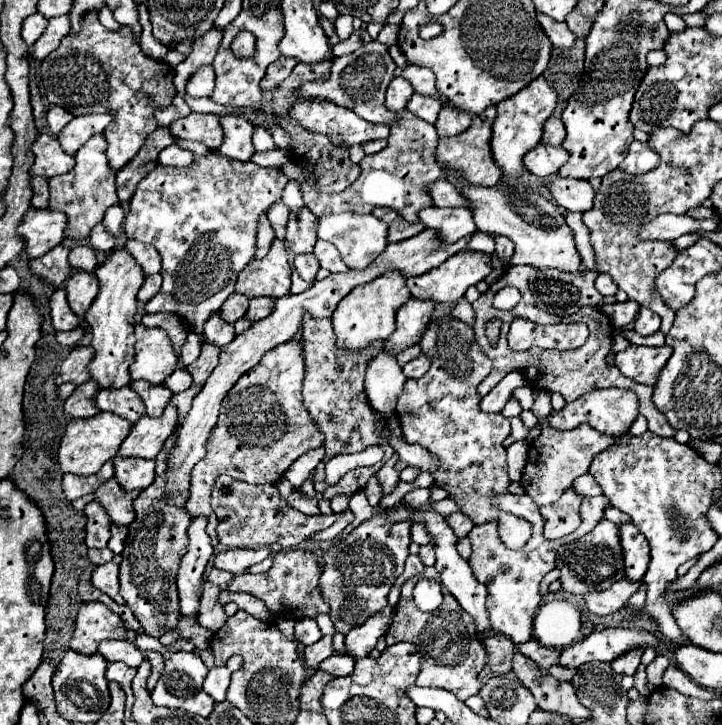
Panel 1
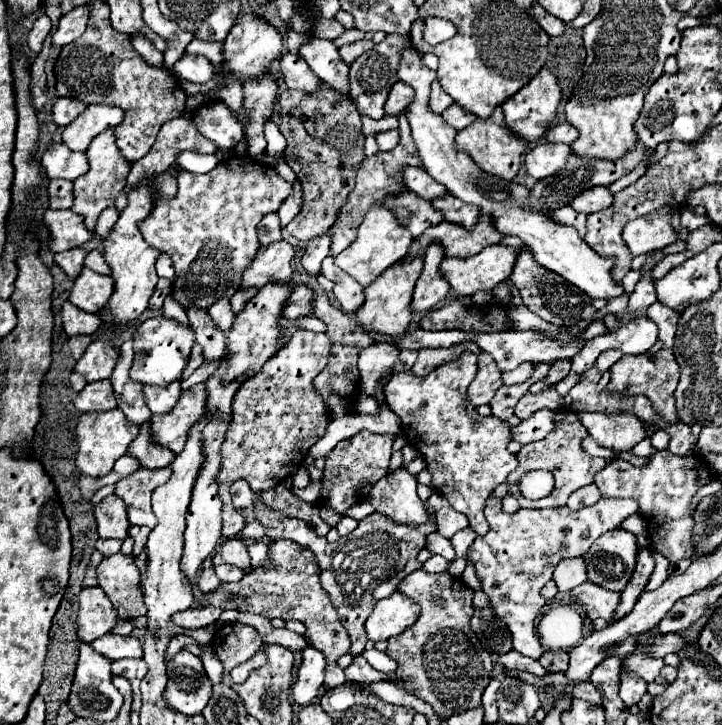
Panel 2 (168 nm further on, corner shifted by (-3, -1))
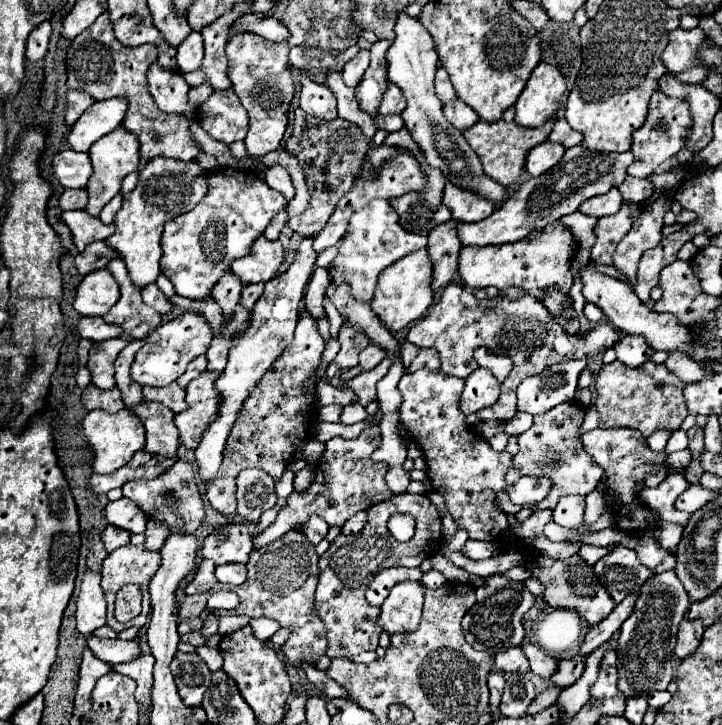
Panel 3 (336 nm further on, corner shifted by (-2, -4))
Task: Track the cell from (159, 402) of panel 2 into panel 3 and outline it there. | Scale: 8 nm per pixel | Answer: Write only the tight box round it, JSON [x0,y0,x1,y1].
[143,382,187,414]

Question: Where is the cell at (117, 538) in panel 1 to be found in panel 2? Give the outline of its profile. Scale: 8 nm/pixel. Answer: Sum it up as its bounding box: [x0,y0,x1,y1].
[128,527,150,555]

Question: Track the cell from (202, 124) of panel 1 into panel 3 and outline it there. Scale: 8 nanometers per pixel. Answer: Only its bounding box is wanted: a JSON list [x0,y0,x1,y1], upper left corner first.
[197,88,249,144]

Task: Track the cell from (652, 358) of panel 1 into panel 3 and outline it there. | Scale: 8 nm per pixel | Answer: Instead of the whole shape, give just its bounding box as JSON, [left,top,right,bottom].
[595,360,689,438]

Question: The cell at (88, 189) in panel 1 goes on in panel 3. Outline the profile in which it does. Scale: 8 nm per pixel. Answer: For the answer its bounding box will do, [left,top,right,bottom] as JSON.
[87,126,139,216]

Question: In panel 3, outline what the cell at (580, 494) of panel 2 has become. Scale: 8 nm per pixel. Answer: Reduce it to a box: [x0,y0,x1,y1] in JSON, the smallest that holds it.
[553,496,585,528]

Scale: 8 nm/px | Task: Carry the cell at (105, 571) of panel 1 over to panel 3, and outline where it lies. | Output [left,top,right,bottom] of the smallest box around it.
[101,544,161,632]

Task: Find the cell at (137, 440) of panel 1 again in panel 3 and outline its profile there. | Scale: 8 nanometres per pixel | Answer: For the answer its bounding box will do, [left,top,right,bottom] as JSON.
[175,372,219,448]

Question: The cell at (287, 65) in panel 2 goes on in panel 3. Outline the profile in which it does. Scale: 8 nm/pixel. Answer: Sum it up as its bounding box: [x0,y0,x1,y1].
[301,72,337,120]

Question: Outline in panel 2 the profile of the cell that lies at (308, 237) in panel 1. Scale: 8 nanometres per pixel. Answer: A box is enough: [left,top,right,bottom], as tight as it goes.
[278,83,364,241]

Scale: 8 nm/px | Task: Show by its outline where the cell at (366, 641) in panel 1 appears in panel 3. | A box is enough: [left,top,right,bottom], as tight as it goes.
[379,582,425,634]

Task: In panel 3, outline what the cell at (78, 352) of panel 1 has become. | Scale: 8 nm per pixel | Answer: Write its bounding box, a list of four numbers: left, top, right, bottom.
[89,338,129,390]

